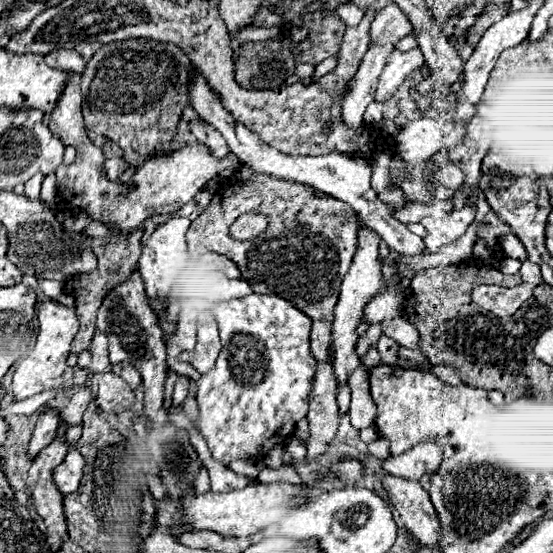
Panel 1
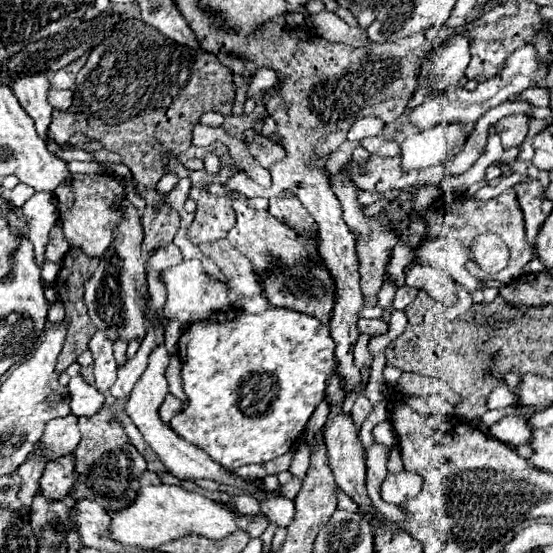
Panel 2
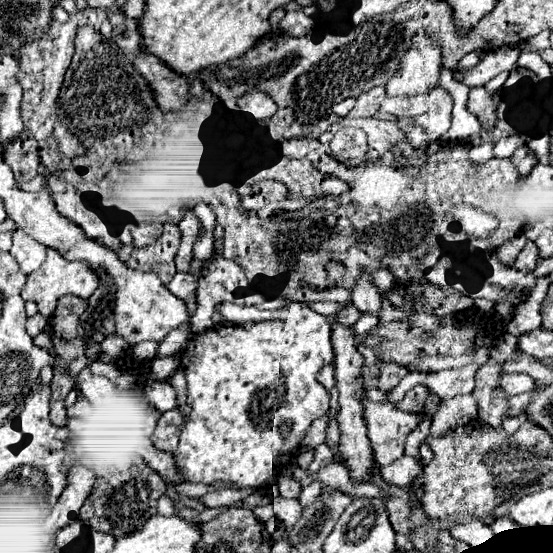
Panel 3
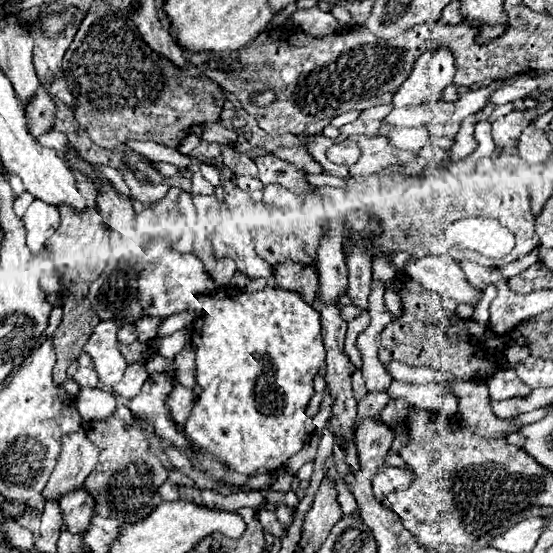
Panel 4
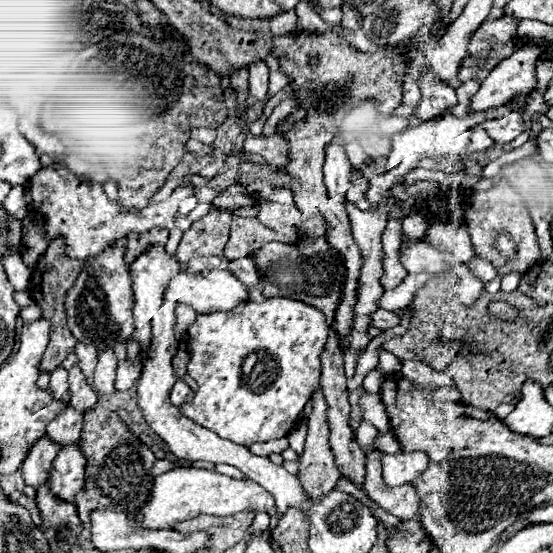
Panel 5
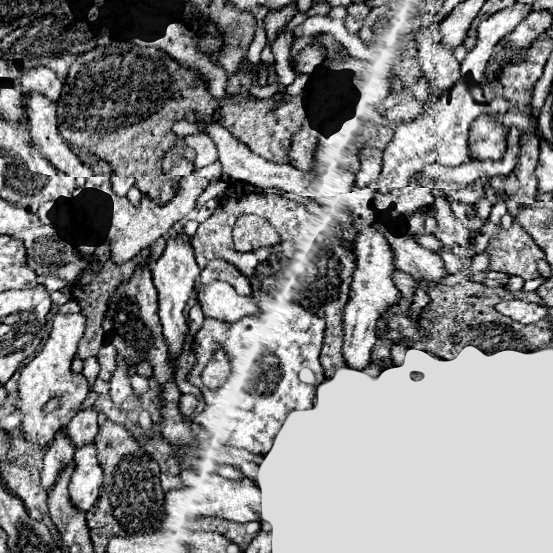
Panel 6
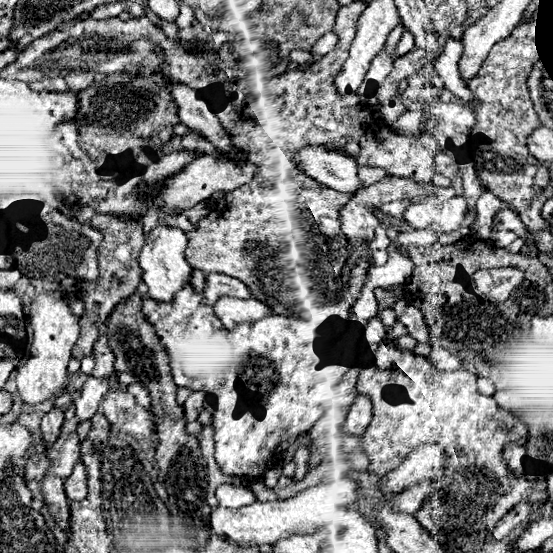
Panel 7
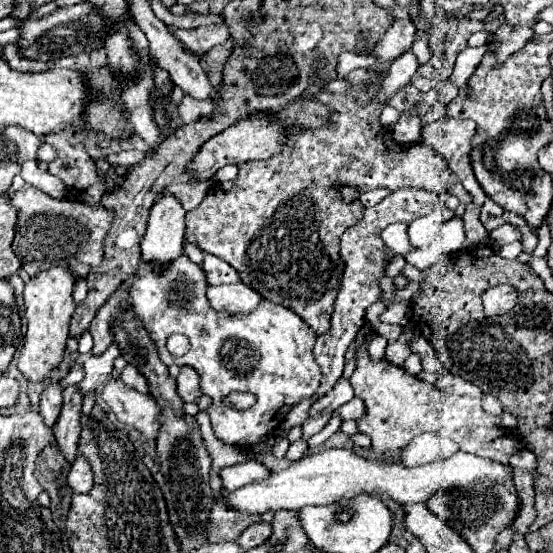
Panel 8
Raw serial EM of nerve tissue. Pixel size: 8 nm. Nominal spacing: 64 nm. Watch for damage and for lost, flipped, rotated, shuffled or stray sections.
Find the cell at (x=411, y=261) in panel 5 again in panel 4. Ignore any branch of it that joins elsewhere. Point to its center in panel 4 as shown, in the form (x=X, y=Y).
(x=438, y=273)

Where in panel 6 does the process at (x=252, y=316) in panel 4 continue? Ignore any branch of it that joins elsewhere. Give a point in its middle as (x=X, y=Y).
(x=262, y=401)

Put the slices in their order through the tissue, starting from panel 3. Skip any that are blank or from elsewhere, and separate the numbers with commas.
3, 4, 2, 5, 6, 1, 7, 8

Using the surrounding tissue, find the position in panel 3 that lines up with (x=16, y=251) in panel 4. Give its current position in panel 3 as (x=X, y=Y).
(x=7, y=283)

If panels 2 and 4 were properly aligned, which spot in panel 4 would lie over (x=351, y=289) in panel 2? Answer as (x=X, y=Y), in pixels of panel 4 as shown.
(x=340, y=271)

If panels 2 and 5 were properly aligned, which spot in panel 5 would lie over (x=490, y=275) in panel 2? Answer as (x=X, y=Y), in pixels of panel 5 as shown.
(x=502, y=270)

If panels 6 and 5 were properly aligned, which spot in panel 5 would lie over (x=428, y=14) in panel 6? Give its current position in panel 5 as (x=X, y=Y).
(x=424, y=35)

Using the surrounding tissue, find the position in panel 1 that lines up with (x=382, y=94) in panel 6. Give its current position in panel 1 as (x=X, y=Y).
(x=393, y=96)

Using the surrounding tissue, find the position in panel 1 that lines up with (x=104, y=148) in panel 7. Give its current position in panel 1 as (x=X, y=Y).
(x=111, y=132)

